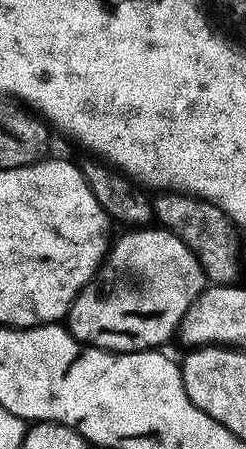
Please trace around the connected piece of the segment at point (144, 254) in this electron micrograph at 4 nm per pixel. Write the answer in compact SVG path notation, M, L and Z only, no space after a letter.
M130 229L127 235L122 235L113 240L112 250L107 254L104 263L104 270L89 285L74 298L74 303L70 307L68 316L68 330L79 344L88 347L98 347L101 351L149 351L151 349L161 348L161 343L166 343L172 339L177 332L178 326L182 324L184 313L188 313L190 306L198 300L198 296L206 290L208 280L206 274L202 272L202 267L198 264L197 257L188 249L188 245L184 245L184 241L180 241L180 237L176 237L171 231L165 229L157 229L158 231L150 231L154 229Z

